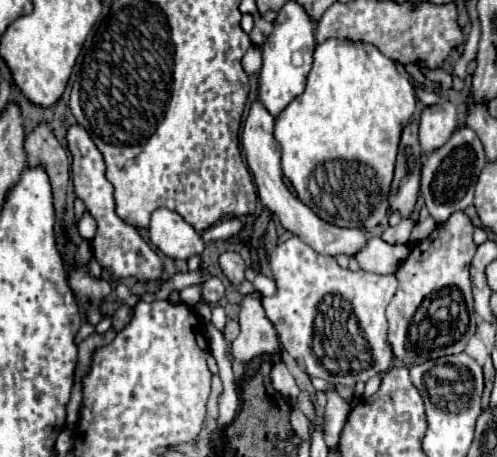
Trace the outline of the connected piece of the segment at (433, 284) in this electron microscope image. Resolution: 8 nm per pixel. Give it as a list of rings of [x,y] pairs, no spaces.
[[[458,211],[458,215],[452,215],[446,223],[438,225],[428,239],[418,243],[396,271],[398,291],[386,309],[388,345],[394,357],[408,367],[444,355],[462,353],[476,331],[468,271],[470,259],[476,251],[472,233],[472,221],[466,213]]]

